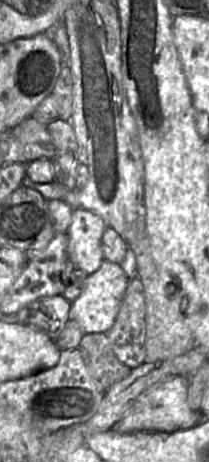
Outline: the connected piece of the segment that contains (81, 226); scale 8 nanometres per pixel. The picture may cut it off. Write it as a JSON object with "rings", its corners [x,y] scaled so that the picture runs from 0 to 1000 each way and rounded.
{"rings":[[[349,450],[321,500],[321,543],[359,578],[416,595],[464,587],[498,563],[483,522],[502,494],[507,485],[474,465],[397,450]]]}

